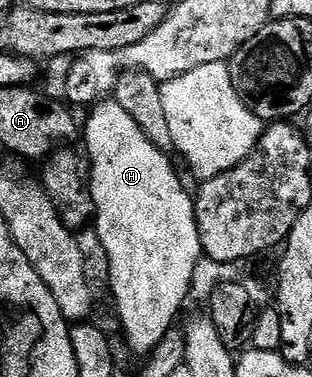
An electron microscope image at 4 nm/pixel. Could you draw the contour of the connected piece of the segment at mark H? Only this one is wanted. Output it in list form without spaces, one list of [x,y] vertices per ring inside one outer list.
[[[99,101],[89,108],[90,116],[86,119],[86,147],[85,154],[88,156],[90,164],[90,188],[92,189],[92,197],[94,203],[94,228],[99,233],[102,245],[106,248],[106,253],[110,259],[110,288],[111,298],[116,301],[116,311],[121,320],[122,329],[126,335],[126,341],[129,347],[139,356],[145,357],[150,354],[151,349],[160,341],[160,337],[164,337],[164,333],[168,333],[171,327],[175,326],[178,310],[182,307],[182,302],[186,299],[186,294],[190,291],[190,282],[194,279],[194,270],[198,267],[198,258],[203,258],[202,242],[200,241],[200,233],[198,232],[198,222],[194,216],[194,199],[186,192],[184,184],[178,180],[178,175],[174,172],[174,167],[170,164],[171,156],[160,150],[156,145],[152,145],[152,141],[148,141],[148,137],[144,137],[144,133],[140,129],[140,125],[136,125],[136,121],[132,121],[132,117],[128,117],[128,113],[124,113],[124,109],[120,109],[120,105],[113,101]]]

